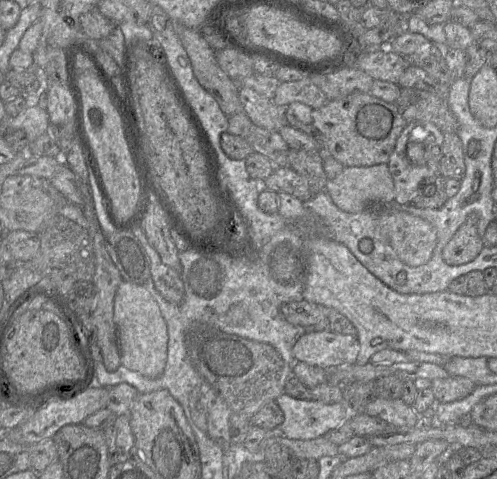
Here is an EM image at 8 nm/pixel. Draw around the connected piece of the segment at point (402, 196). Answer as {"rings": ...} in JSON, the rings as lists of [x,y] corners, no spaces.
{"rings":[[[409,121],[406,124],[387,163],[394,182],[395,204],[400,206],[410,204],[420,183],[428,177],[439,174],[443,139],[444,133],[433,123]]]}

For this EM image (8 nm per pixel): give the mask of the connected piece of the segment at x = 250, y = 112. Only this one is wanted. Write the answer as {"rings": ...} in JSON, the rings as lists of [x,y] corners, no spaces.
{"rings":[[[239,86],[238,94],[243,111],[254,125],[274,132],[288,125],[285,109],[277,106],[273,99],[244,86]]]}

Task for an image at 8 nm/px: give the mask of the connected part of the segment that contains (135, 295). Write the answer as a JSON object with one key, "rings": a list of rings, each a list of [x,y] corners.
{"rings":[[[122,281],[114,297],[113,320],[121,365],[146,378],[159,378],[166,366],[168,331],[160,309],[149,291],[143,285]]]}

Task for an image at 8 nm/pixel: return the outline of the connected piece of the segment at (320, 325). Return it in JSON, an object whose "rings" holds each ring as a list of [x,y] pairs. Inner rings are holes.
{"rings":[[[303,299],[285,303],[280,310],[287,322],[303,327],[306,332],[330,330],[329,308],[324,305]]]}

